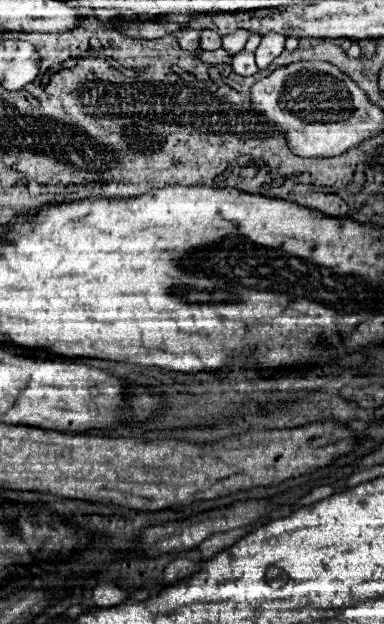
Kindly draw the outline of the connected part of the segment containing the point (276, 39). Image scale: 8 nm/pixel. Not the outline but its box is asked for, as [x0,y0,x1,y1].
[255,32,285,70]

